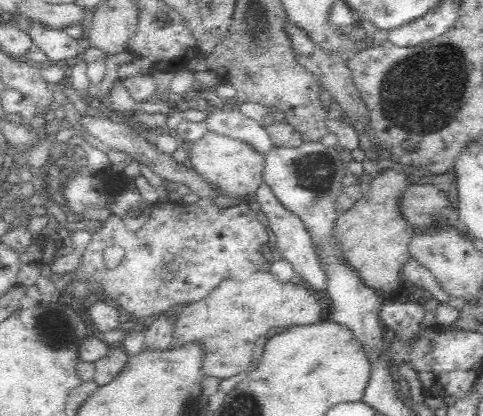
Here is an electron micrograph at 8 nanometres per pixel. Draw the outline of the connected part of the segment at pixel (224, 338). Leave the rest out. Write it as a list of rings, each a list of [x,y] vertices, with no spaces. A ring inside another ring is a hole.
[[[257,272],[251,278],[223,282],[211,298],[181,308],[179,316],[173,320],[172,346],[183,348],[187,344],[198,344],[202,350],[200,376],[227,380],[247,371],[259,336],[273,328],[317,323],[321,320],[323,306],[325,304],[301,282],[277,282],[273,274]]]

